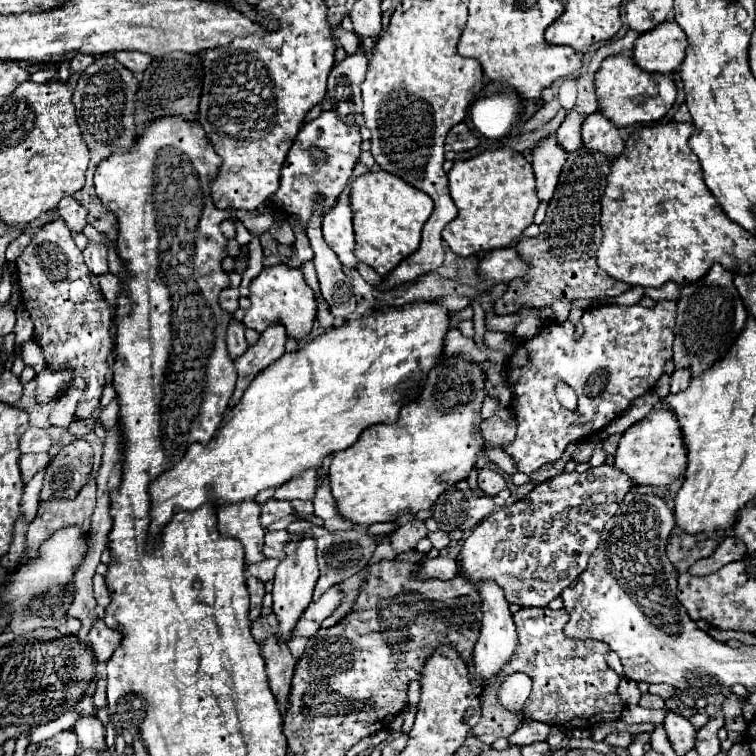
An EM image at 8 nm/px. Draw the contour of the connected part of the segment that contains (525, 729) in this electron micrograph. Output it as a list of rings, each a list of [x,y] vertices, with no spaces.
[[[526,722],[522,724],[510,738],[508,738],[508,746],[526,746],[526,744],[534,744],[534,742],[542,742],[546,740],[550,734],[550,724],[544,722]]]

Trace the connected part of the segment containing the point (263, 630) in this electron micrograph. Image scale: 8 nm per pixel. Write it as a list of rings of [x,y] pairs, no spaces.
[[[270,614],[270,616],[260,616],[254,624],[252,624],[252,636],[256,638],[258,644],[262,644],[268,636],[272,634],[278,634],[278,620],[276,620],[276,614]]]

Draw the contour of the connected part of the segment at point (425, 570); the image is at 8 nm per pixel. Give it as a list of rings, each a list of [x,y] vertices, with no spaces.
[[[440,556],[434,560],[424,560],[420,564],[420,572],[416,574],[418,578],[438,578],[438,580],[450,580],[458,576],[458,564],[454,558]]]

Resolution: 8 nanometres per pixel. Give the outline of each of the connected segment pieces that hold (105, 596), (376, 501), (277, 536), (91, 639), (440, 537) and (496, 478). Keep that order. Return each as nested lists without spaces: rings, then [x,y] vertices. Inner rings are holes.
[[[100,574],[94,576],[94,596],[96,596],[98,606],[106,608],[106,606],[110,604],[110,592],[108,592],[108,588],[106,588],[104,576],[100,576]]]
[[[442,356],[436,368],[428,374],[420,400],[406,404],[396,424],[370,426],[362,432],[354,446],[332,454],[328,480],[336,512],[354,524],[370,526],[376,522],[396,520],[406,512],[416,514],[420,510],[428,510],[448,486],[468,478],[474,468],[476,456],[484,446],[484,438],[480,434],[480,408],[484,398],[484,374],[480,364]]]
[[[286,530],[266,532],[266,536],[264,536],[264,548],[262,548],[262,552],[264,552],[266,558],[278,558],[278,560],[282,560],[282,556],[286,556],[284,554],[284,546],[286,546],[286,540],[288,540],[286,534],[288,534]]]
[[[98,620],[94,624],[94,628],[90,630],[90,636],[88,636],[88,644],[90,644],[98,662],[108,662],[112,658],[114,650],[118,648],[120,640],[122,640],[120,632],[106,628],[104,620]]]
[[[442,530],[430,532],[430,534],[428,534],[428,538],[430,538],[432,546],[434,546],[434,548],[438,548],[438,550],[444,550],[444,548],[448,548],[448,544],[450,544],[450,538],[448,538],[448,534],[446,534],[446,532],[442,532]]]
[[[482,468],[478,474],[478,486],[488,494],[488,496],[496,496],[500,490],[508,488],[506,480],[502,474],[498,474],[492,468]]]

